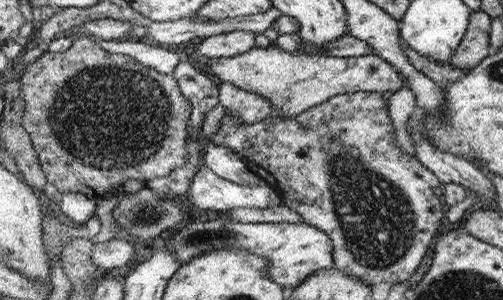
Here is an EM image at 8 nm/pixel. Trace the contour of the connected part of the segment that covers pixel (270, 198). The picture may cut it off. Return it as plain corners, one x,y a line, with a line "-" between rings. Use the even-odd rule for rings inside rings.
202,134
197,135
197,141
201,143
199,153
202,155
201,170
195,175
192,187
189,189
188,204
193,209
199,209
200,211
208,211
208,209
214,209
214,211
226,211
232,208
247,207
247,208
265,208
279,206
281,203
281,196
279,196
265,181
261,180
258,185
237,185
216,175
204,161
204,155
207,148
208,138

